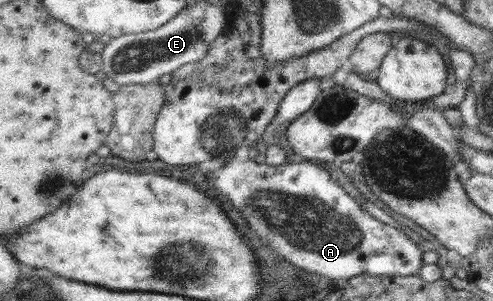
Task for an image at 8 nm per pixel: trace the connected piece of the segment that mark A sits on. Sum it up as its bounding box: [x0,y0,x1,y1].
[207,159,422,280]

